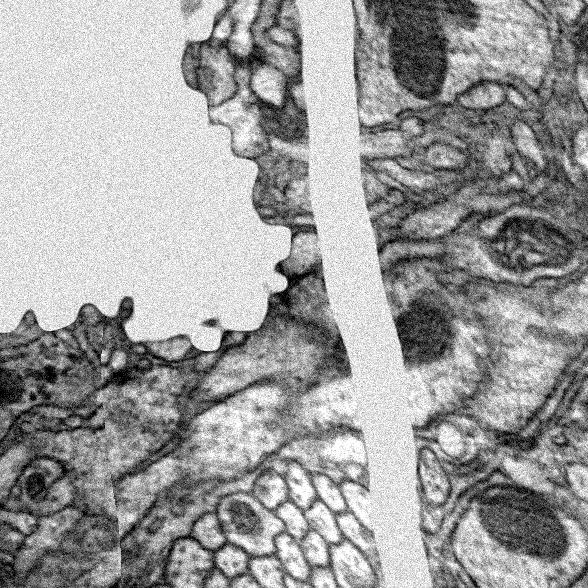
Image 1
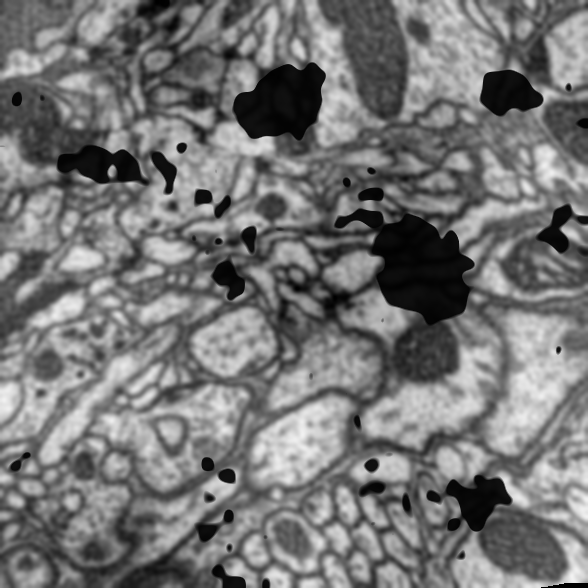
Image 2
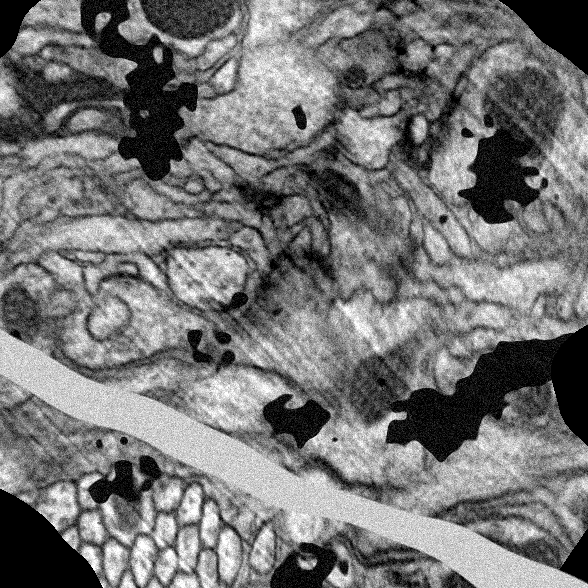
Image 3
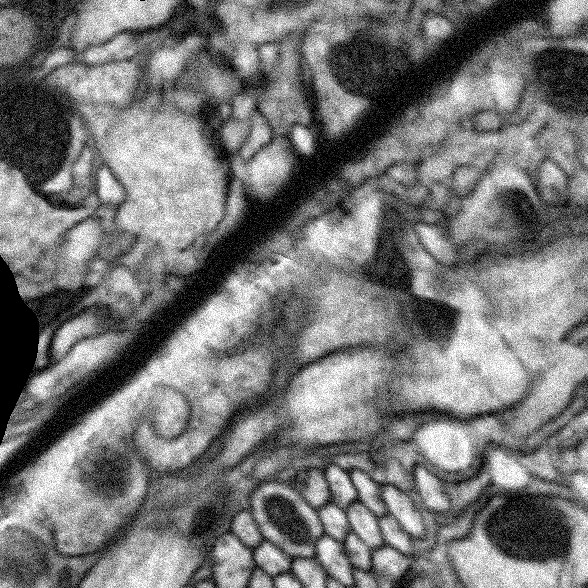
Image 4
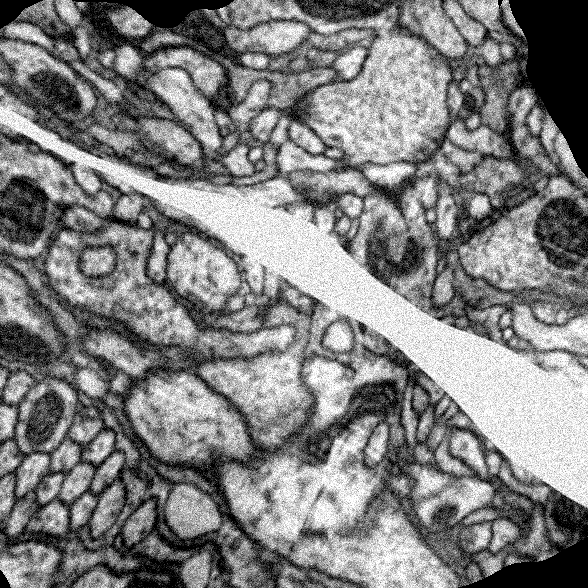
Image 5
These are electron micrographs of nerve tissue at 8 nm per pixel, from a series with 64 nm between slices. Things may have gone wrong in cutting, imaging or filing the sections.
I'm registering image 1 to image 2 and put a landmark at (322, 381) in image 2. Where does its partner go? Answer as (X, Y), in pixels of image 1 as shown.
(268, 363)

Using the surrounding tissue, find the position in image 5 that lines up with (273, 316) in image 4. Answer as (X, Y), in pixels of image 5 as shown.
(220, 323)

